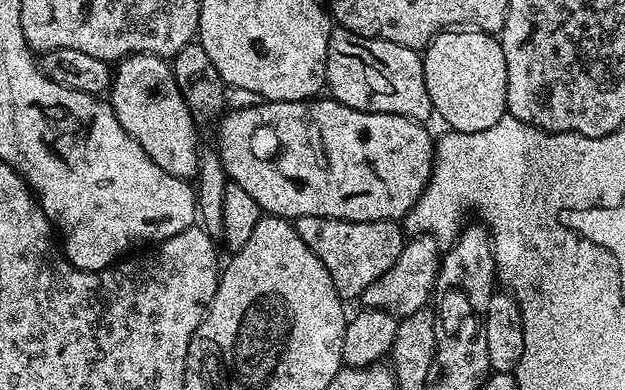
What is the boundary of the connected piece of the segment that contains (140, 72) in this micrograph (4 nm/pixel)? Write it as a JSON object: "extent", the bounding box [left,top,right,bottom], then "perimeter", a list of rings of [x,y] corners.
{"extent":[110,53,202,178],"perimeter":[[[131,53],[123,58],[112,75],[110,104],[118,123],[122,123],[162,171],[175,177],[195,178],[202,152],[201,146],[196,146],[198,126],[165,58],[155,57],[153,53]]]}

